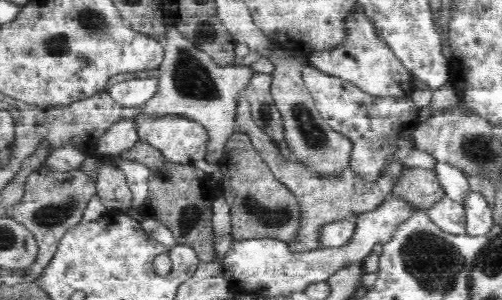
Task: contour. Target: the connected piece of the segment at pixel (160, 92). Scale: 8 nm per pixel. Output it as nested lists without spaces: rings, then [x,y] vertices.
[[[169,20],[165,32],[164,59],[158,68],[159,88],[153,98],[144,102],[139,115],[151,118],[179,115],[199,122],[210,136],[206,160],[210,163],[220,163],[227,139],[236,132],[236,99],[249,82],[253,73],[251,67],[217,64],[210,54],[193,45]]]

